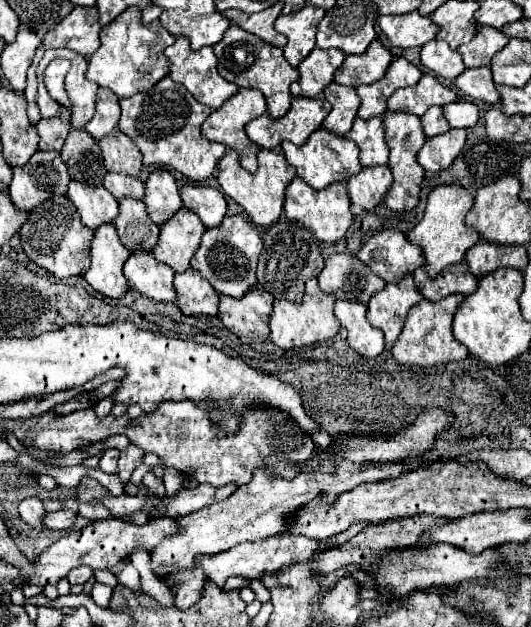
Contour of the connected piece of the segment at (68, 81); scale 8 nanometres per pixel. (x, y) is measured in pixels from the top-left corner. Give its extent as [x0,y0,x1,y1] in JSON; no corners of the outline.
[37,48,99,128]

